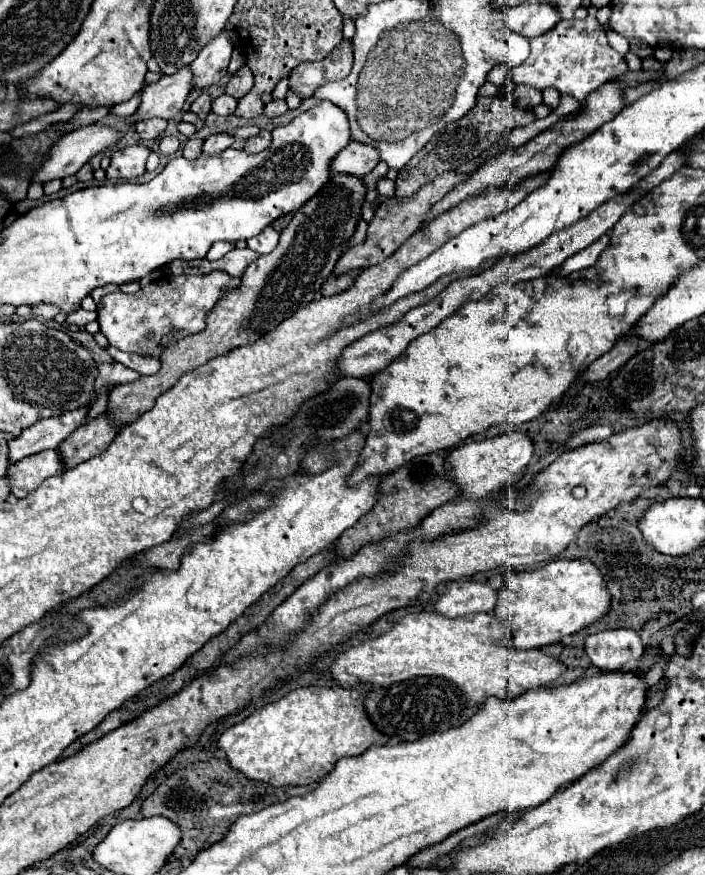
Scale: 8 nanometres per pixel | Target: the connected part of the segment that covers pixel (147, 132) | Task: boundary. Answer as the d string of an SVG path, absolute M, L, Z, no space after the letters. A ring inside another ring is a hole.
M150 119L150 121L142 121L136 123L136 131L142 139L156 139L166 131L166 121L164 119Z

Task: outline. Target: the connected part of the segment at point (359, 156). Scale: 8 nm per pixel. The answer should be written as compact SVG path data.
M352 141L348 147L344 147L332 163L334 173L348 173L354 177L364 177L378 165L378 151L372 145Z

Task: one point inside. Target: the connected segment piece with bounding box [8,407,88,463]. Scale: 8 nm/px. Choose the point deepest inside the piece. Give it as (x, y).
(47, 434)

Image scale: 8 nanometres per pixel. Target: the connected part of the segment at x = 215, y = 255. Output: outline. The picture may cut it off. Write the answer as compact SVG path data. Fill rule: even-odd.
M216 243L216 245L212 245L212 249L208 251L206 259L208 259L208 261L216 261L216 259L224 257L230 249L232 249L232 245L230 245L230 243Z

